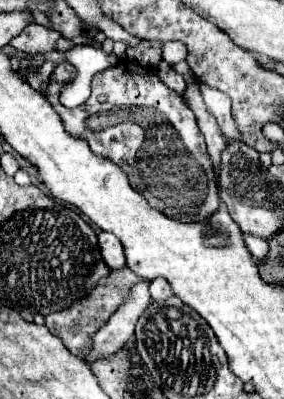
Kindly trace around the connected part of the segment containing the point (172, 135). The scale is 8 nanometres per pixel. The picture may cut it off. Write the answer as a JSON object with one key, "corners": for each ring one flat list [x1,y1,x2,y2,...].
{"corners":[[120,60,116,66,110,66,94,76,92,96,82,106,68,110,60,104,58,94,60,94,60,88,64,86,64,82,68,82,76,74,76,70,72,64,60,62,50,76,50,84,48,84,44,96,52,104,52,108,62,116,66,130,74,136,86,138,92,152,106,156,106,158,114,160,118,166,122,166,122,170,130,178,130,184,134,186,134,190,138,190,148,200,148,204,152,208,158,208,166,216,176,218,180,222,206,220,208,216,212,216,218,210,220,198,218,198,218,190,216,190,212,162,206,152,204,136,196,124,194,112,186,106,184,98,180,94,176,94,174,90,170,90,154,72,156,72,154,68,144,68,138,62]]}

